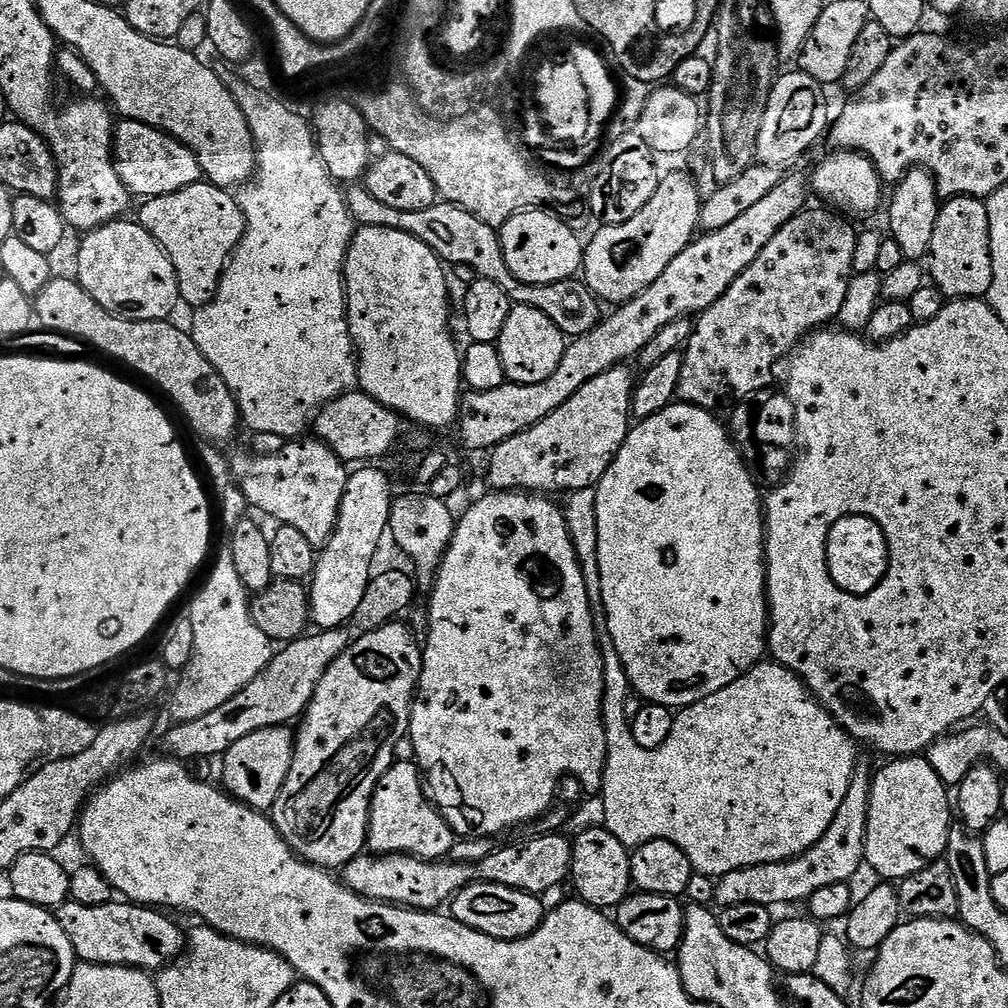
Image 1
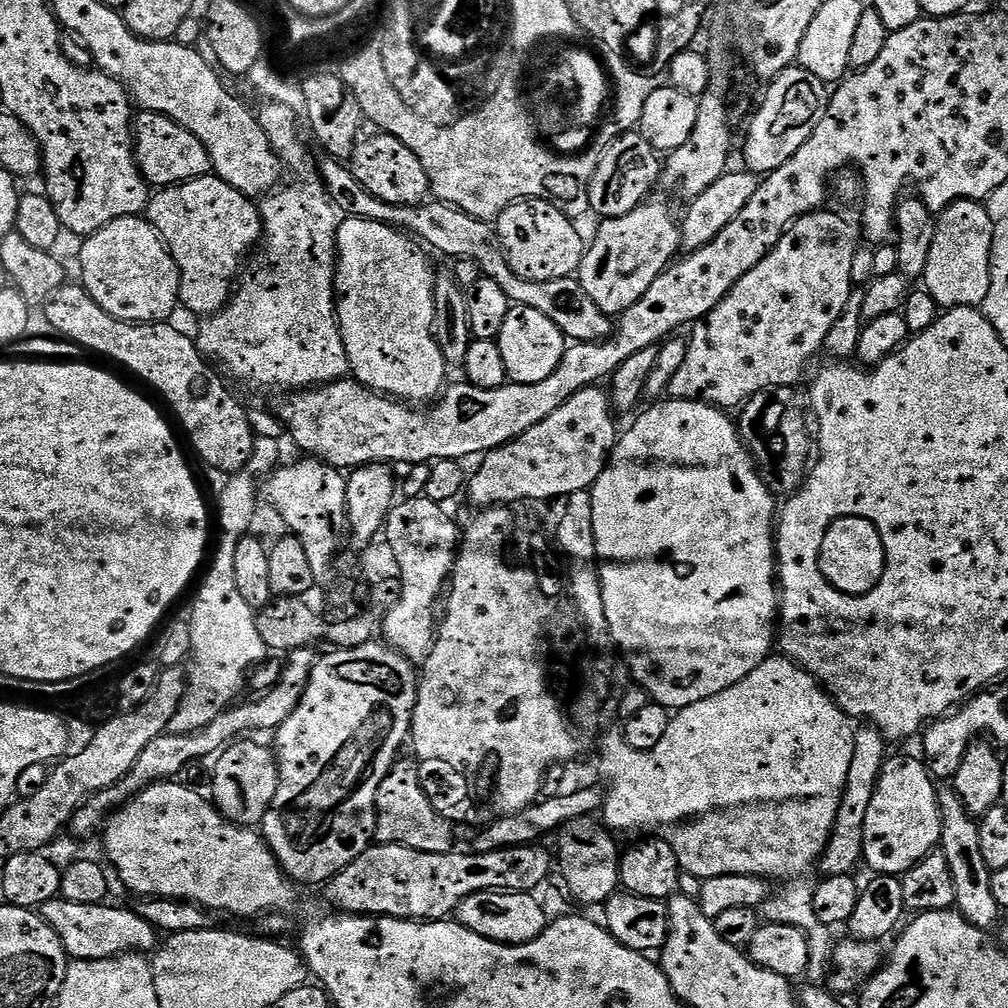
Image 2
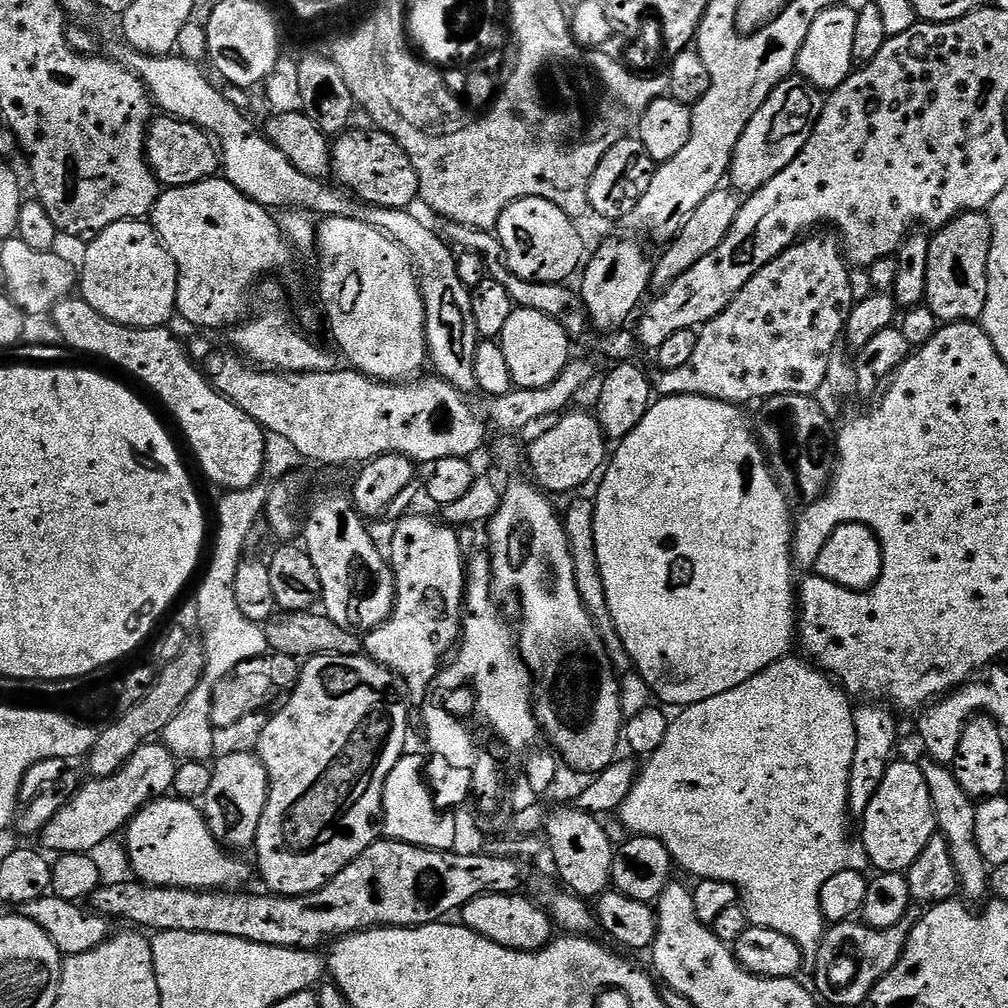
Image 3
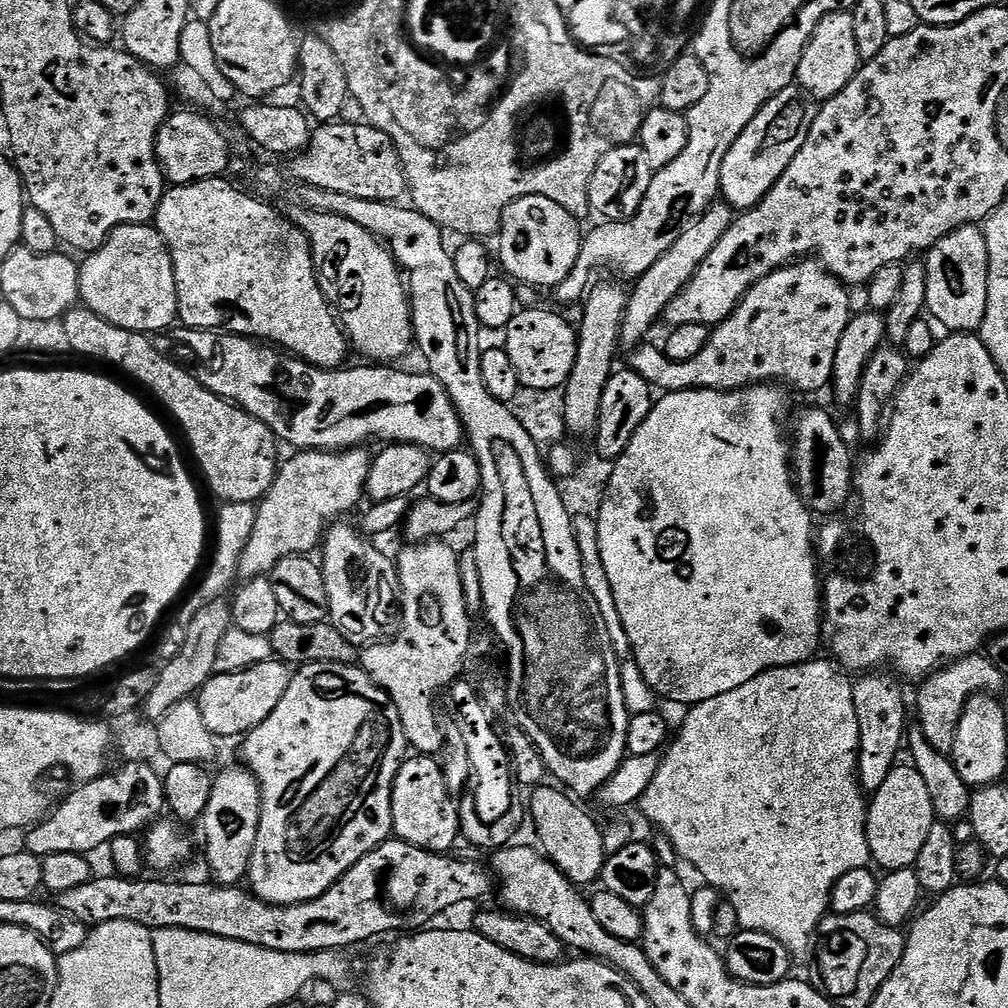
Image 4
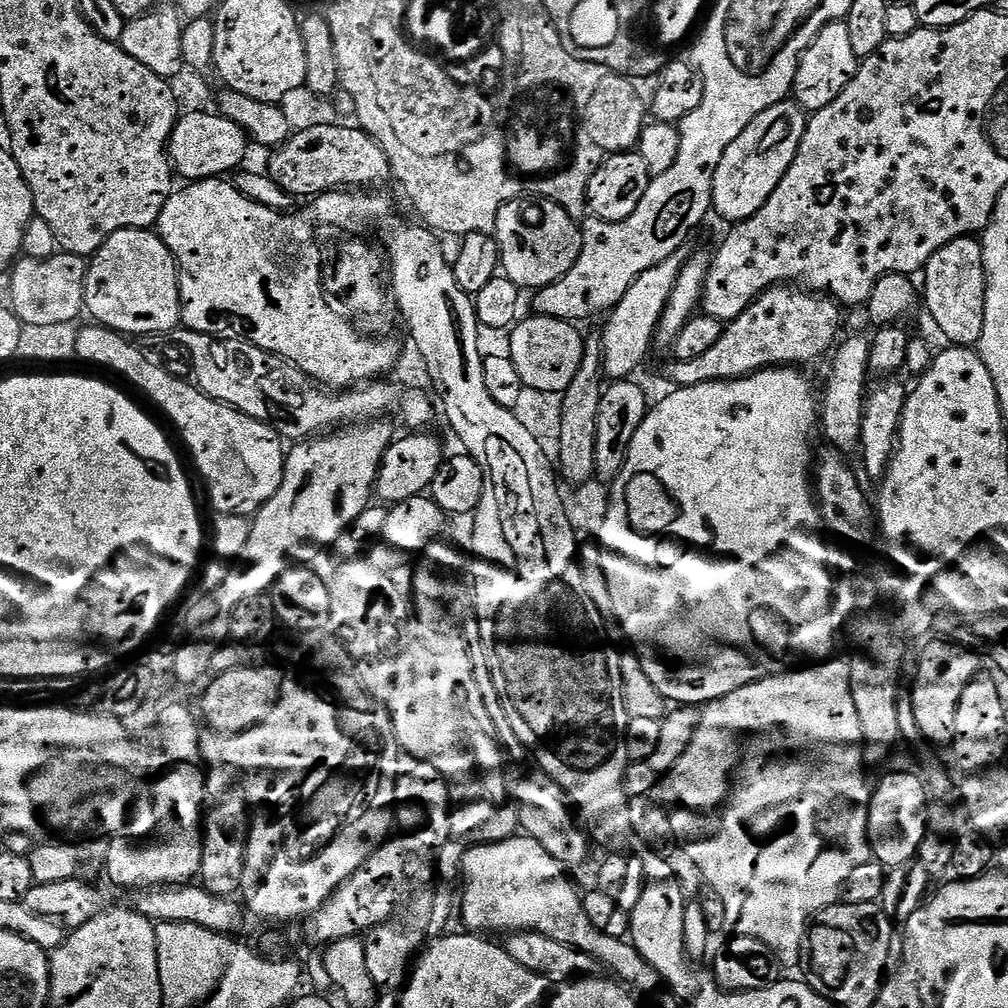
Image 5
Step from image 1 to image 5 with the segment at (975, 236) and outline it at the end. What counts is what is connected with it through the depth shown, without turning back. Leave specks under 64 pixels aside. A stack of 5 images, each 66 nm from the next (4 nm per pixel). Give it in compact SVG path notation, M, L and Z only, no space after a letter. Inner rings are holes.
M963 236L935 252L922 270L922 304L928 307L936 328L952 346L976 346L982 338L982 322L986 318L986 278L982 262L982 243Z

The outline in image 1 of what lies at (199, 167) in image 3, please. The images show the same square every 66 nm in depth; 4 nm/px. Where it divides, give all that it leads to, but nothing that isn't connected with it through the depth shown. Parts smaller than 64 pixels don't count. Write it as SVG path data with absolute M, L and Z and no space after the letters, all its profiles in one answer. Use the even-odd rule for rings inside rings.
M121 119L115 125L112 154L120 180L133 197L151 198L174 194L186 186L199 184L202 180L198 158L183 142L137 120Z

